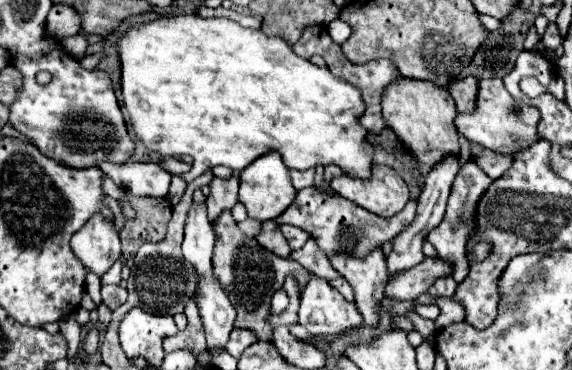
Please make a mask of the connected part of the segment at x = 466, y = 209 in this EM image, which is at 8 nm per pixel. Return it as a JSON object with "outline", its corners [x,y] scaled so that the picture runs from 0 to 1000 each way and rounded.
{"outline":[[[818,432],[818,438],[804,454],[804,465],[801,465],[801,476],[797,476],[797,486],[794,486],[794,497],[790,497],[787,535],[783,535],[783,557],[780,557],[780,578],[776,578],[773,600],[769,600],[759,622],[752,622],[748,638],[745,638],[745,649],[762,670],[766,697],[787,703],[787,714],[790,714],[790,751],[794,751],[797,762],[811,757],[811,746],[818,741],[815,649],[818,649],[818,638],[825,632],[825,616],[829,616],[832,541],[836,541],[836,530],[846,519],[846,508],[853,508],[857,492],[860,492],[860,486],[846,470],[843,454],[836,454],[832,432]]]}

